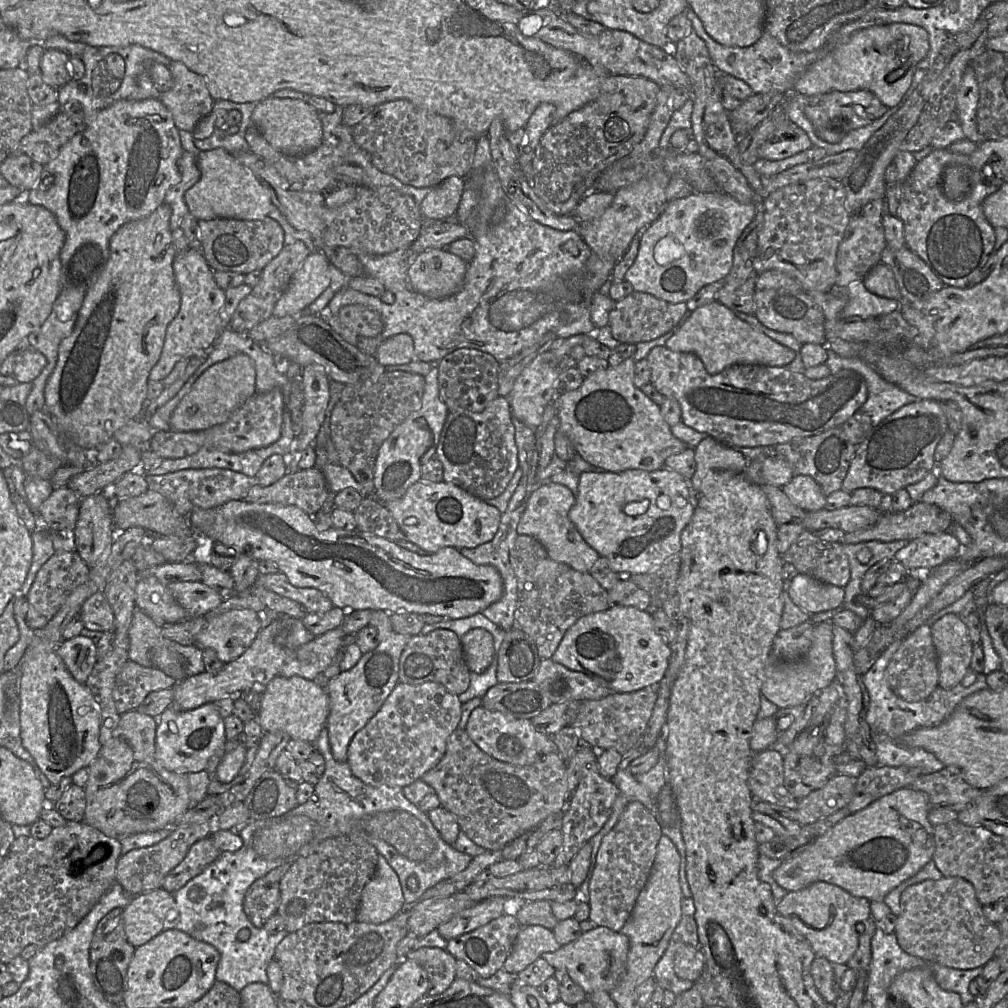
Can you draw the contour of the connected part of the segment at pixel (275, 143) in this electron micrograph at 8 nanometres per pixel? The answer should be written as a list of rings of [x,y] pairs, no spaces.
[[[268,97],[256,104],[252,121],[267,142],[286,156],[297,157],[307,154],[318,148],[323,141],[318,111],[307,101]]]

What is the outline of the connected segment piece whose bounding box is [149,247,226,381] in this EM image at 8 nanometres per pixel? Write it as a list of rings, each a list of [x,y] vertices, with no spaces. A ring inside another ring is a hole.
[[[191,247],[185,253],[177,254],[173,261],[173,269],[181,297],[181,306],[178,314],[167,327],[162,353],[150,372],[150,381],[162,381],[183,358],[207,355],[226,328],[220,317],[226,293],[217,285],[214,271],[210,268],[202,251]]]

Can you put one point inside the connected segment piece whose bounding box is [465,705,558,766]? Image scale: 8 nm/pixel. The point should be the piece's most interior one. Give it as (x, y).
(514, 741)

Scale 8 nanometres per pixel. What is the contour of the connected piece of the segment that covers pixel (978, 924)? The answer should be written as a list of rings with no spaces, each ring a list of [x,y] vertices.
[[[963,878],[925,880],[902,892],[894,934],[904,951],[927,962],[957,969],[983,967],[994,958],[1001,934],[998,925],[984,916],[982,907],[973,885]]]

